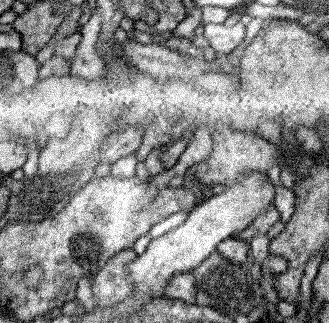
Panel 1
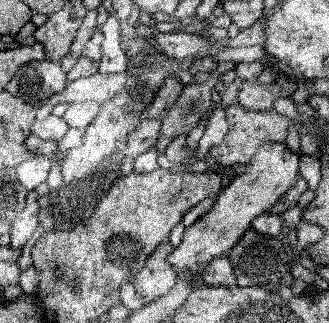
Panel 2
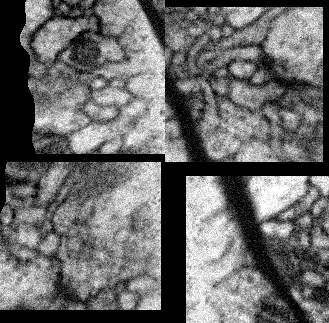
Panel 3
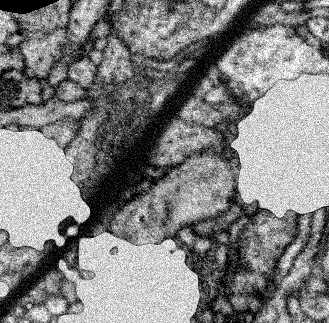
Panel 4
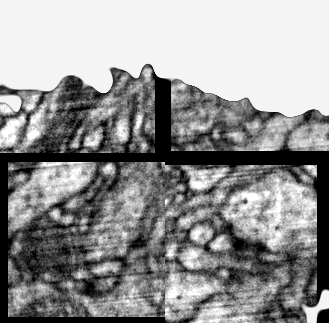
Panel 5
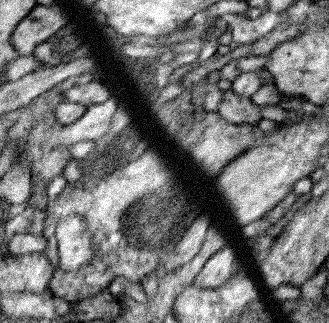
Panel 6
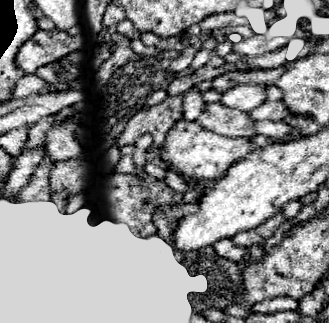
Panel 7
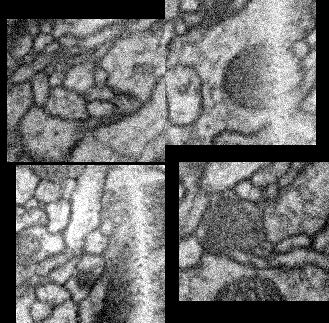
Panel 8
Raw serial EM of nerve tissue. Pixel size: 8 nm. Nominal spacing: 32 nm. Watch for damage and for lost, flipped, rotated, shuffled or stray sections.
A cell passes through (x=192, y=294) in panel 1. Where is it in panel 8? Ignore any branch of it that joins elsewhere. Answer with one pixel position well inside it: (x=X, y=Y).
(x=187, y=253)

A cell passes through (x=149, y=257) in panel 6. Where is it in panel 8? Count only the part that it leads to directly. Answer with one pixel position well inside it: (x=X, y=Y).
(x=248, y=59)

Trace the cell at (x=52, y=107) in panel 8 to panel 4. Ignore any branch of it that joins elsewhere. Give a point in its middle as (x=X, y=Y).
(x=192, y=109)

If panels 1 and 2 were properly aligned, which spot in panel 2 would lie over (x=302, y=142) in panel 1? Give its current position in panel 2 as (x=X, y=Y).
(x=317, y=109)

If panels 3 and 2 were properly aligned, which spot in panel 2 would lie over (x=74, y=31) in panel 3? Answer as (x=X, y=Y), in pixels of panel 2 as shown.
(x=18, y=62)

